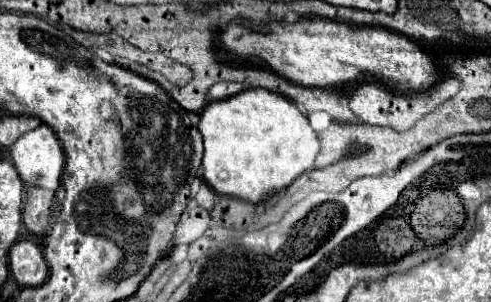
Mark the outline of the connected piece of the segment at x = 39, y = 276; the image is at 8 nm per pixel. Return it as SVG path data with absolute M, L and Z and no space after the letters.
M17 242L9 250L9 268L21 286L39 286L47 278L47 264L33 242Z

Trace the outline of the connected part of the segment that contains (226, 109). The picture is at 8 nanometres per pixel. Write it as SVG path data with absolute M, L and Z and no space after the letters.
M249 88L241 94L211 102L201 110L199 132L203 136L205 152L203 152L203 178L205 182L217 192L233 198L243 198L247 202L261 202L263 196L287 188L297 176L313 168L315 156L319 152L319 136L311 128L305 114L297 110L297 106L283 96L263 90L263 88Z

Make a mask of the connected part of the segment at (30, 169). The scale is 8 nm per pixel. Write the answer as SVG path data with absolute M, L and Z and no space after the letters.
M39 124L35 130L23 134L11 148L13 164L27 186L39 186L57 190L61 184L65 154L47 124Z

